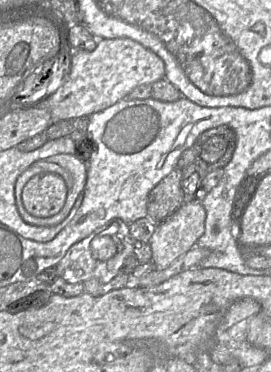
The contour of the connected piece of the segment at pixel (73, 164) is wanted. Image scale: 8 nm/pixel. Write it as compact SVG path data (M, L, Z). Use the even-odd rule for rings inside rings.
M61 153L40 160L46 160L49 163L55 163L65 168L71 174L73 178L73 184L71 186L71 189L68 189L67 198L63 208L57 214L51 217L35 217L25 209L22 198L22 205L19 205L16 201L18 211L22 218L32 225L52 223L66 217L68 212L71 211L70 209L73 206L75 198L78 198L79 194L84 191L87 180L86 157L80 156L79 153L77 155Z

